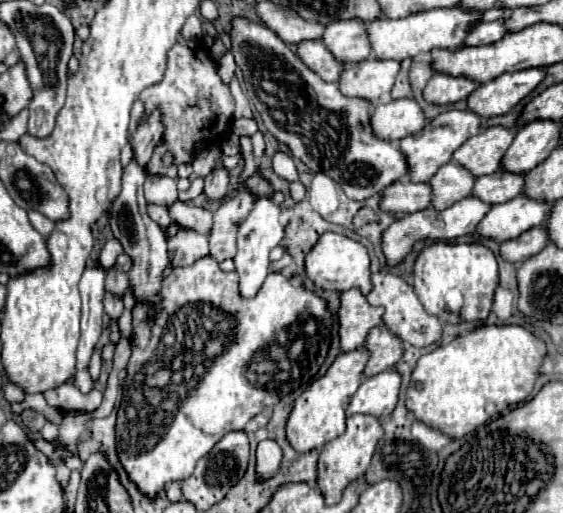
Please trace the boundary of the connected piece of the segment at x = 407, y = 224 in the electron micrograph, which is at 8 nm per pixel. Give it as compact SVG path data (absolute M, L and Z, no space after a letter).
M463 198L463 200L455 202L453 206L449 206L443 212L435 212L431 208L425 208L425 210L407 214L403 218L397 218L381 234L381 250L385 254L387 266L399 266L405 260L405 256L415 248L415 244L421 242L421 240L433 240L433 242L437 242L437 240L453 240L453 238L471 234L475 230L475 226L479 224L479 220L489 210L491 210L491 206L485 204L485 202L481 202L481 200L477 200L477 198Z

